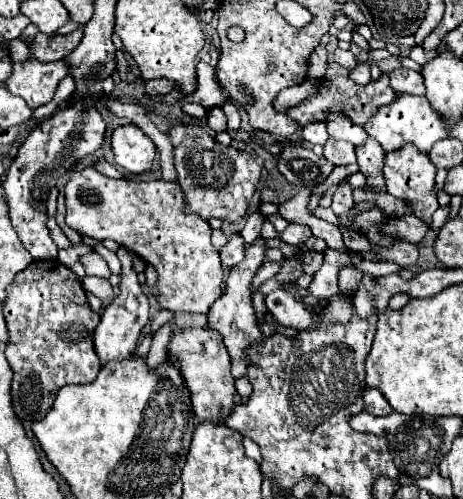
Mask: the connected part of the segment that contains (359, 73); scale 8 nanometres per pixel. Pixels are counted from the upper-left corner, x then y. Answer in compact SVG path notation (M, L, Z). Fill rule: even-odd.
M360 63L360 65L350 73L350 79L354 79L354 81L360 83L360 85L370 83L370 67L368 67L366 63Z

